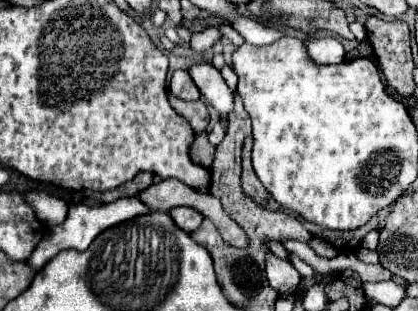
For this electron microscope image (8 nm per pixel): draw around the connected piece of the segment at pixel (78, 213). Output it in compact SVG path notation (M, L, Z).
M123 197L115 203L109 203L109 205L97 205L97 207L89 207L89 205L83 205L83 203L71 203L69 205L69 213L67 213L67 219L55 227L49 229L49 233L45 235L45 239L37 245L37 249L31 253L31 257L25 261L33 271L39 271L43 269L43 265L53 259L57 253L61 251L67 251L67 249L75 249L75 251L85 251L91 241L105 229L117 225L117 223L123 223L127 219L133 219L137 215L143 215L143 213L149 213L149 209L135 197Z

